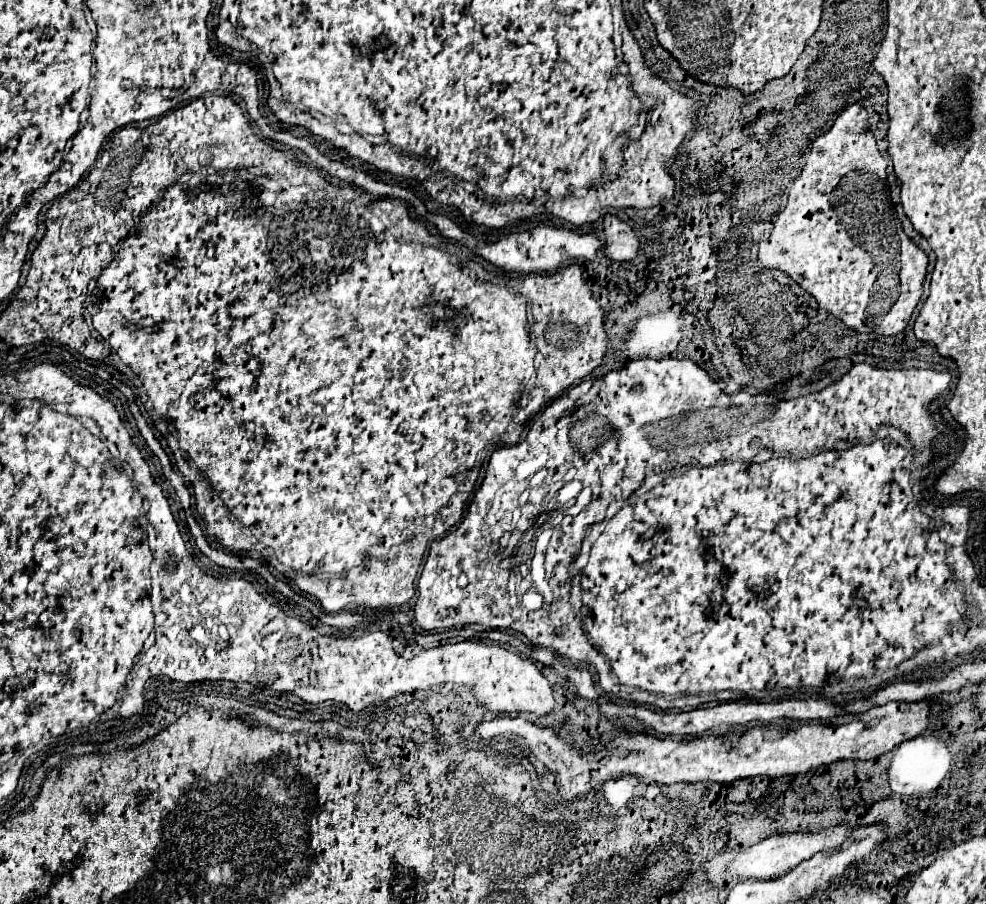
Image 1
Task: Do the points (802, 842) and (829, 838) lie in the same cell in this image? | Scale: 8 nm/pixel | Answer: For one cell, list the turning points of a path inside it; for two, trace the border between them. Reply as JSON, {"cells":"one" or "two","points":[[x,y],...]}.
{"cells":"one","points":[[815,843]]}

